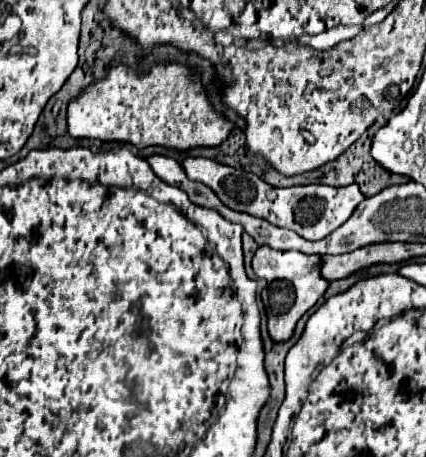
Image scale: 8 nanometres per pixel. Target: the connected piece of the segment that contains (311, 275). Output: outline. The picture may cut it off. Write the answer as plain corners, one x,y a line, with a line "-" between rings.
259,246
253,256
253,272
265,282
261,290
261,300
267,310
267,328
273,340
283,342
293,334
297,320
317,304
325,294
329,282
321,276
321,256
303,252
281,252
269,246

